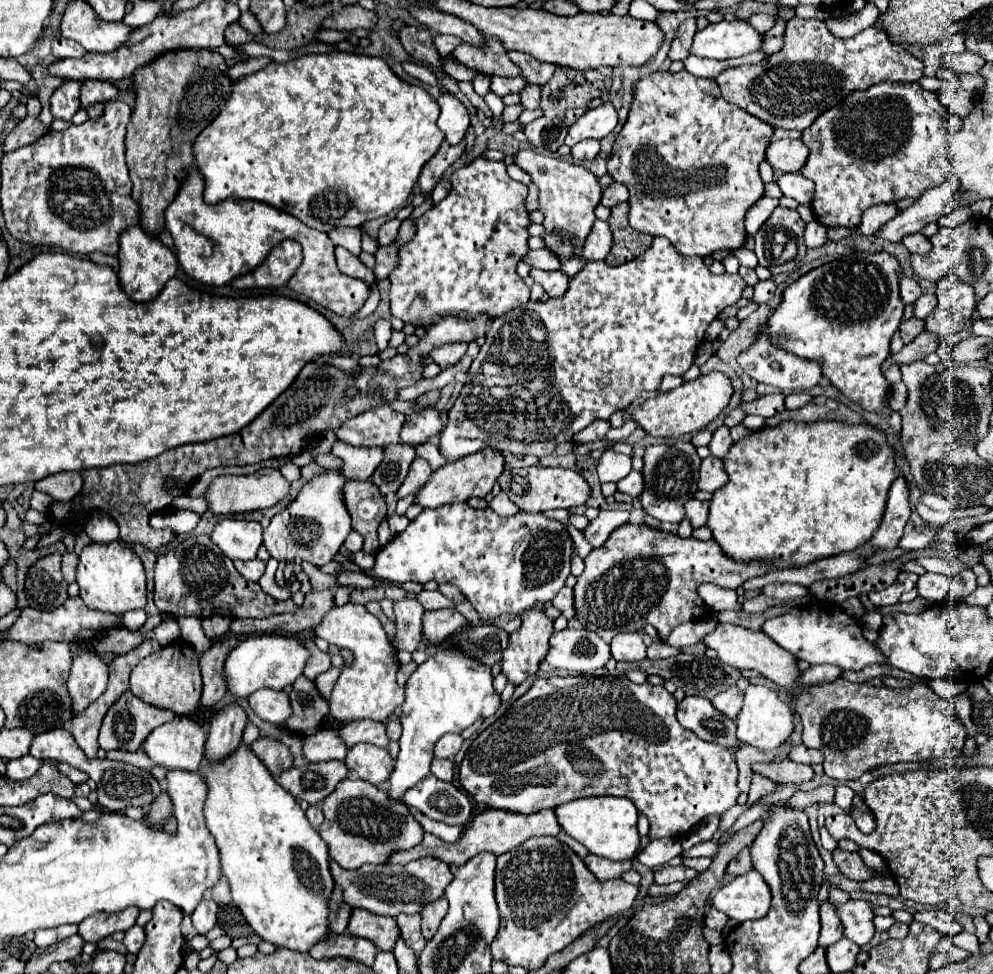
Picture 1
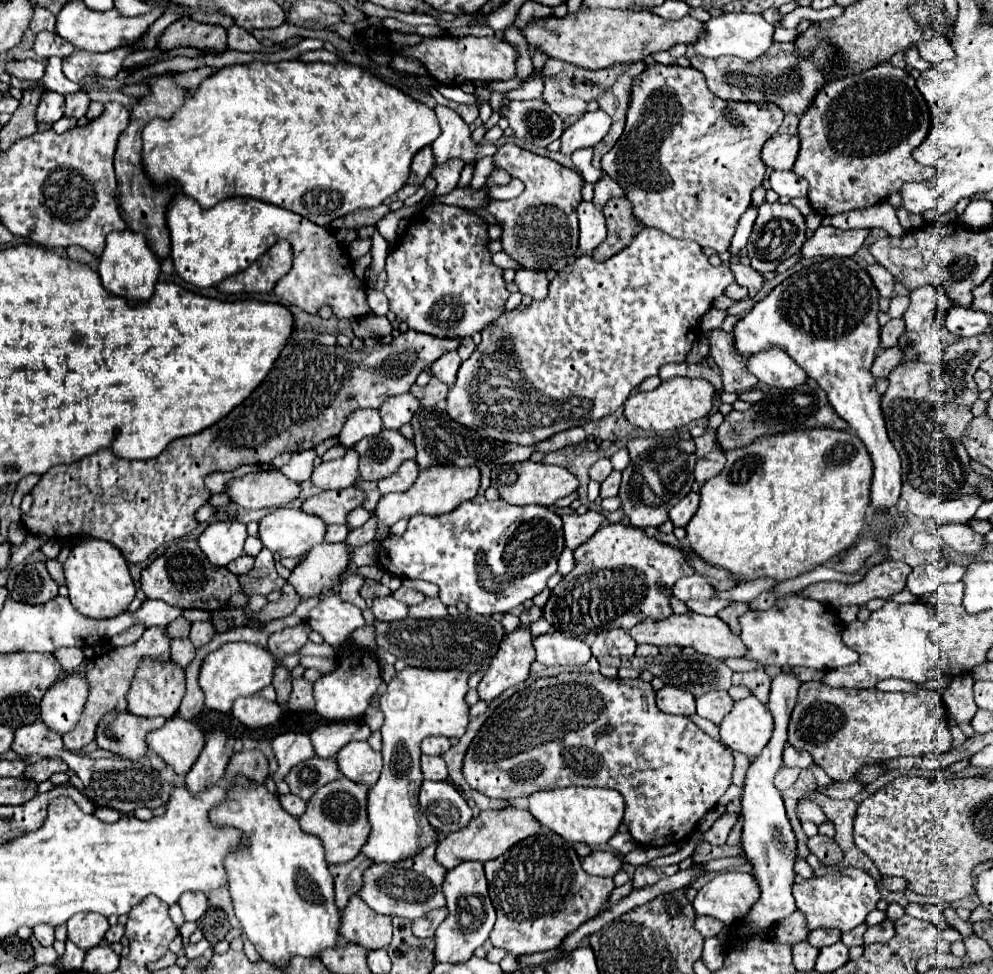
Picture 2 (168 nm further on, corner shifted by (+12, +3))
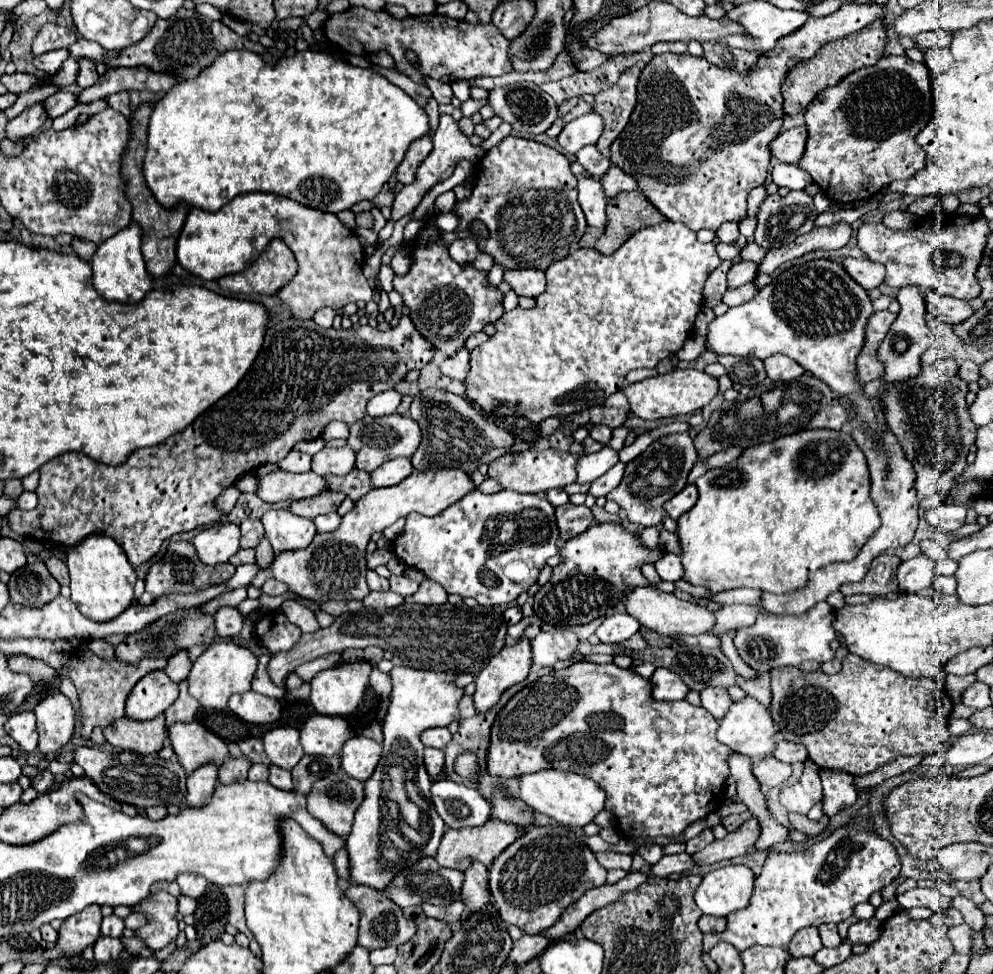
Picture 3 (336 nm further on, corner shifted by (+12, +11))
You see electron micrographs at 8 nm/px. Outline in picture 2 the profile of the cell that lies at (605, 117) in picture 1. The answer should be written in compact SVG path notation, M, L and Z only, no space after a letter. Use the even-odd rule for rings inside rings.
M595 110L583 114L573 126L569 126L561 136L561 154L571 156L575 150L595 146L603 140L605 132L609 132L611 120L605 112Z

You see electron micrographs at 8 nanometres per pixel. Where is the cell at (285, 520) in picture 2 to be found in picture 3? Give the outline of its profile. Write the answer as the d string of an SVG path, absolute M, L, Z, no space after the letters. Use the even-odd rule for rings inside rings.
M269 510L261 522L265 526L265 538L275 552L307 548L317 534L313 520L301 518L289 510Z

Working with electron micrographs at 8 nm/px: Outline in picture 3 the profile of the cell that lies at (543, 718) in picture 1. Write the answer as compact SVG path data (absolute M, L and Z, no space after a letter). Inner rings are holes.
M577 662L569 668L563 670L555 670L543 678L539 678L533 684L523 686L503 708L501 712L495 716L493 728L491 728L491 742L489 742L489 750L487 750L487 772L491 776L509 780L509 778L521 778L525 774L533 774L539 770L567 770L579 776L587 776L591 780L595 780L609 796L605 808L609 808L611 812L615 812L617 816L617 828L621 832L621 836L625 840L637 840L637 838L657 838L657 836L679 836L689 824L705 818L707 814L715 812L721 804L723 804L723 786L725 780L729 776L729 756L733 756L735 752L729 752L729 748L725 748L725 744L717 742L715 732L717 732L719 724L717 720L705 710L705 708L695 708L691 706L687 700L681 702L657 702L651 694L651 682L645 680L643 676L639 676L633 670L623 670L615 664L593 664L593 662Z

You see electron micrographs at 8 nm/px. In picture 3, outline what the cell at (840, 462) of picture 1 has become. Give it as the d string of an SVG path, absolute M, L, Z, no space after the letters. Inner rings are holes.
M801 430L801 432L789 434L789 436L781 436L773 442L745 448L737 460L729 462L721 470L717 470L717 468L707 470L695 484L699 488L699 500L689 512L685 512L685 516L681 516L677 520L677 536L679 536L681 548L683 548L681 562L685 568L685 580L695 586L707 586L707 588L711 588L711 592L723 592L729 588L749 586L749 588L759 588L759 590L769 590L769 592L781 594L781 592L791 592L791 590L803 588L807 584L807 576L813 570L817 570L829 562L847 562L847 560L855 558L857 552L861 550L861 544L865 544L867 538L879 528L879 512L877 512L873 500L869 498L871 482L869 482L865 454L861 452L861 448L857 448L853 436L845 430Z

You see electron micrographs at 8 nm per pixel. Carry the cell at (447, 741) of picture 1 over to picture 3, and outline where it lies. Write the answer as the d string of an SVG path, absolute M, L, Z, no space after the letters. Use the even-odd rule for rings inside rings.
M429 728L421 734L421 742L425 746L431 746L431 748L439 748L443 750L451 740L451 732L447 728Z

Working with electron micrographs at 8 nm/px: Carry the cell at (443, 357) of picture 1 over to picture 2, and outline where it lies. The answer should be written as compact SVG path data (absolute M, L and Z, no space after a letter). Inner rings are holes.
M457 350L453 352L447 352L445 356L441 356L437 362L431 364L431 372L441 380L445 382L449 388L455 384L455 378L457 378L457 370L461 366L461 358L457 354Z

